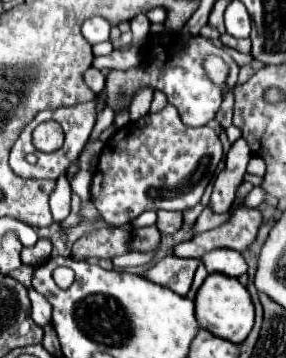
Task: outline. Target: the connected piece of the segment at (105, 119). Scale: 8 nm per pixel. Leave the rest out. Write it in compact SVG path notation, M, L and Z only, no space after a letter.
M108 105L105 106L103 111L98 115L96 124L94 126L94 129L88 139L88 141L95 141L96 139L99 139L100 134L108 128L110 125L112 125L114 121L114 111L112 111L112 108L108 107Z

